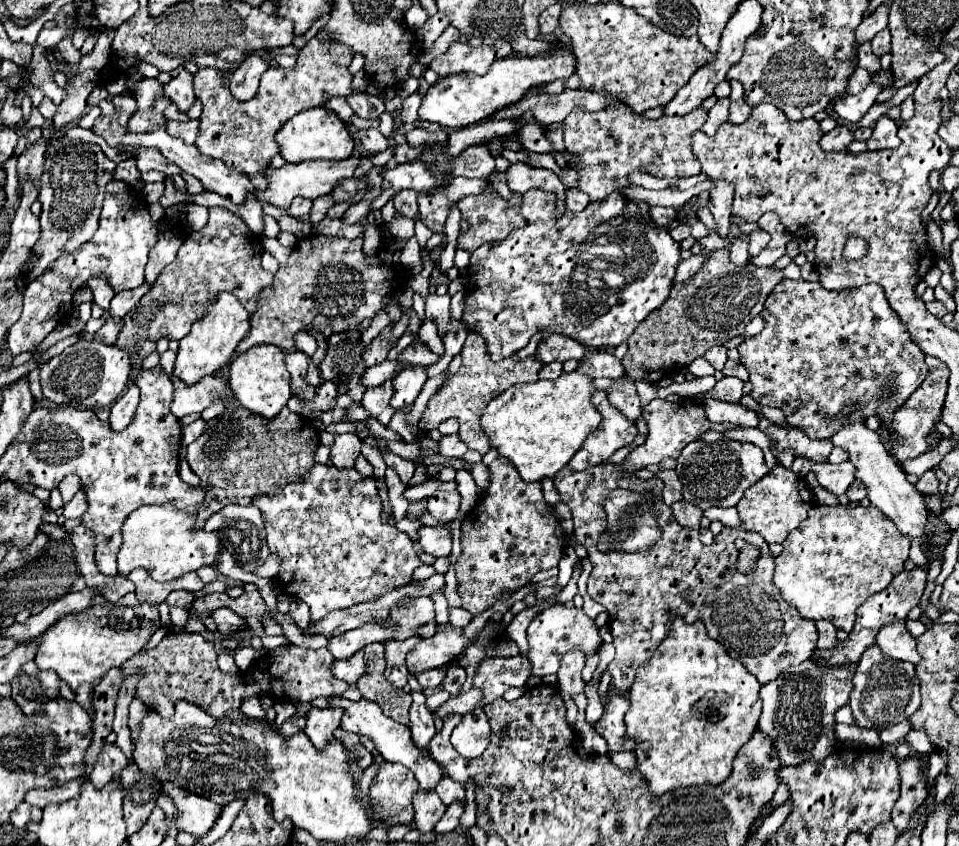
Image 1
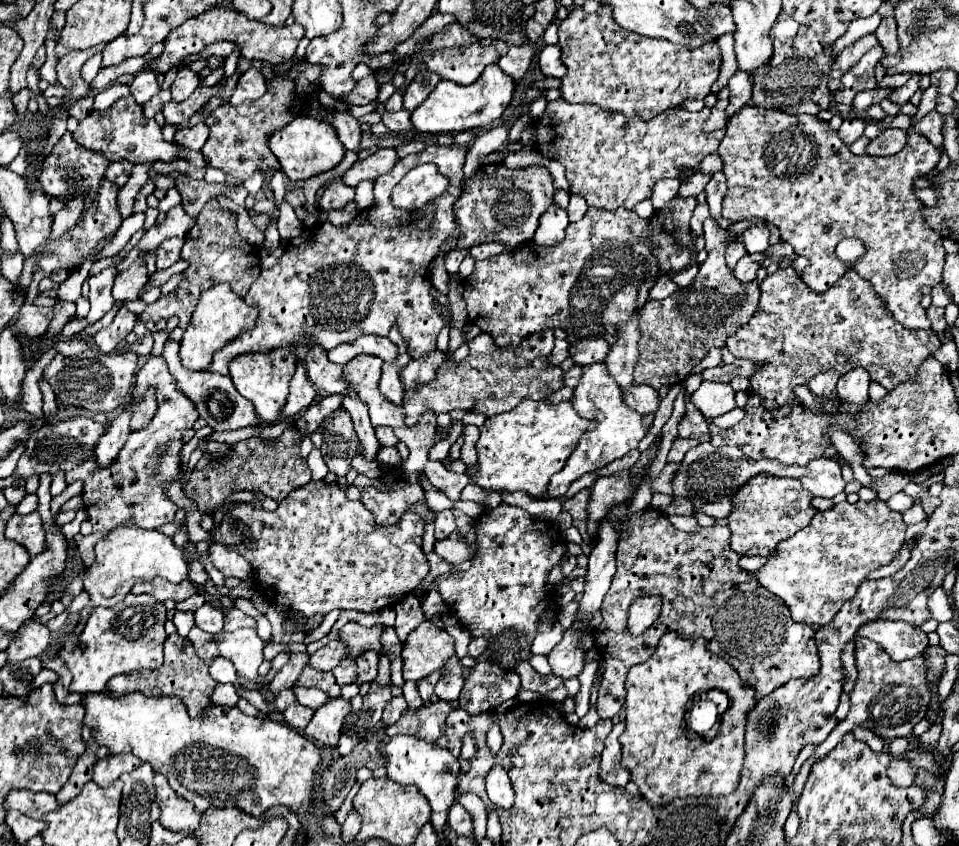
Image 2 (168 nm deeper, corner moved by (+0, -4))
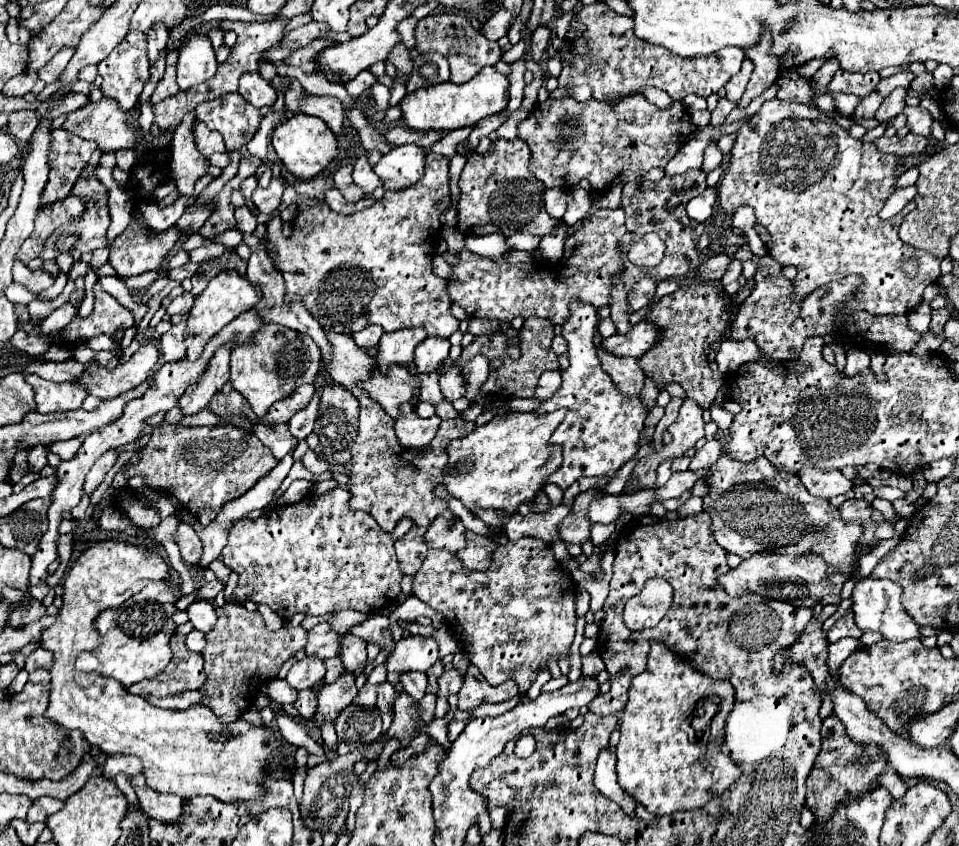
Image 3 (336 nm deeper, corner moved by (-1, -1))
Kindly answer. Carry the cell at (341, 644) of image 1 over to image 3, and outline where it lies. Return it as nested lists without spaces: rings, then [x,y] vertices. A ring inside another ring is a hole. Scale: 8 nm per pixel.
[[[305,657],[303,661],[297,661],[291,667],[285,681],[289,683],[291,689],[303,691],[303,689],[311,689],[317,681],[323,681],[323,677],[325,677],[323,661],[319,657]]]

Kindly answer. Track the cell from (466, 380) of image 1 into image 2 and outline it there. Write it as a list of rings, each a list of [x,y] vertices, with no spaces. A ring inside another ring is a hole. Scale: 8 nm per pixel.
[[[552,330],[536,332],[522,340],[520,346],[498,348],[490,334],[478,334],[468,342],[470,354],[460,362],[442,362],[436,372],[436,378],[416,392],[404,394],[404,412],[406,424],[414,426],[420,416],[432,410],[436,416],[442,412],[450,412],[454,408],[462,408],[466,412],[476,412],[484,416],[494,416],[506,410],[512,410],[522,398],[548,398],[552,392],[564,388],[564,376],[560,366],[552,366],[546,362],[548,354],[554,348]]]

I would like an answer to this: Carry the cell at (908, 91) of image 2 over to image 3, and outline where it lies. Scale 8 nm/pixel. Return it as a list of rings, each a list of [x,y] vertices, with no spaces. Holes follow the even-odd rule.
[[[901,87],[895,89],[889,97],[883,99],[881,107],[875,113],[875,119],[879,123],[885,123],[885,121],[895,119],[903,111],[903,107],[905,107],[905,97],[907,97],[907,89],[901,89]]]

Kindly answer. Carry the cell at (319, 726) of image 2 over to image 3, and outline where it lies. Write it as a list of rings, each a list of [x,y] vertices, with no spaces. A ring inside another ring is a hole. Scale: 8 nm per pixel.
[[[345,671],[333,685],[323,685],[321,693],[317,693],[319,705],[317,713],[313,717],[315,725],[321,721],[335,721],[335,717],[357,697],[357,687],[355,687],[355,675]]]

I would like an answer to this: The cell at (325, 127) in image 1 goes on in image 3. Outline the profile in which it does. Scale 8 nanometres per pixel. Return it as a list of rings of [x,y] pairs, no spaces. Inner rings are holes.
[[[293,115],[291,119],[279,123],[271,135],[273,149],[281,161],[281,165],[295,175],[297,179],[311,179],[317,173],[321,173],[337,155],[337,141],[333,133],[329,133],[329,127],[319,117],[309,115]]]

